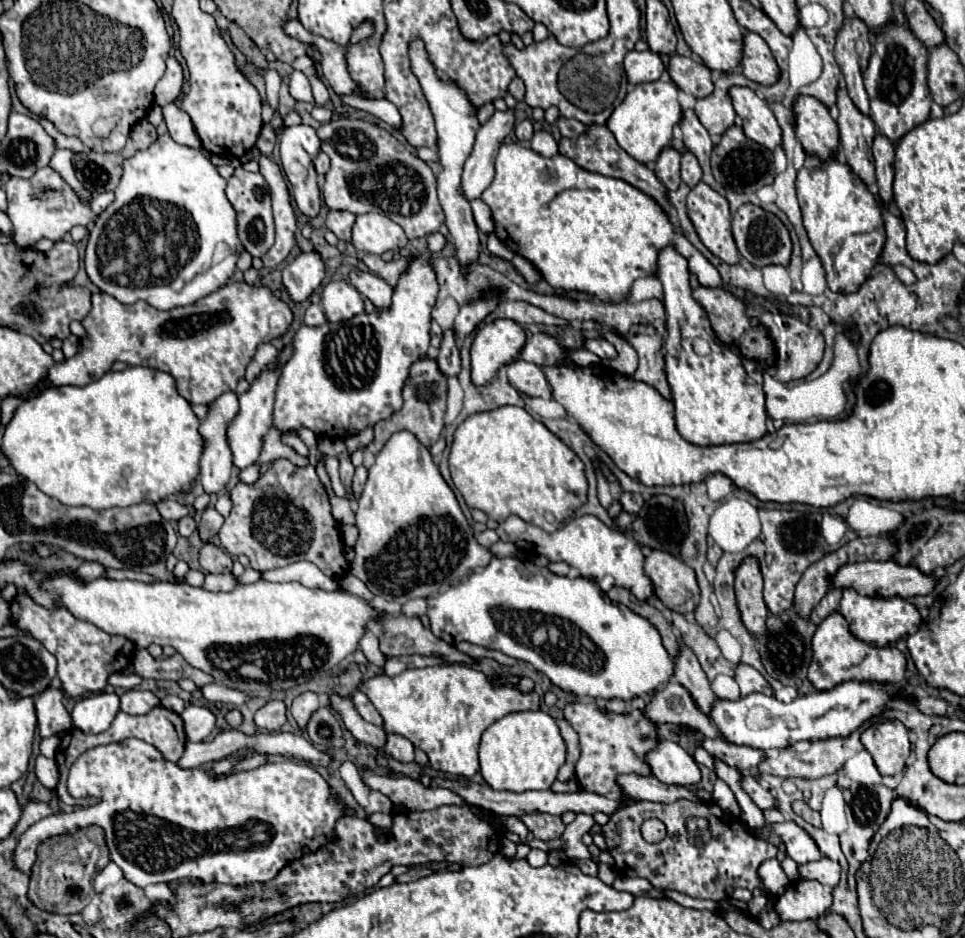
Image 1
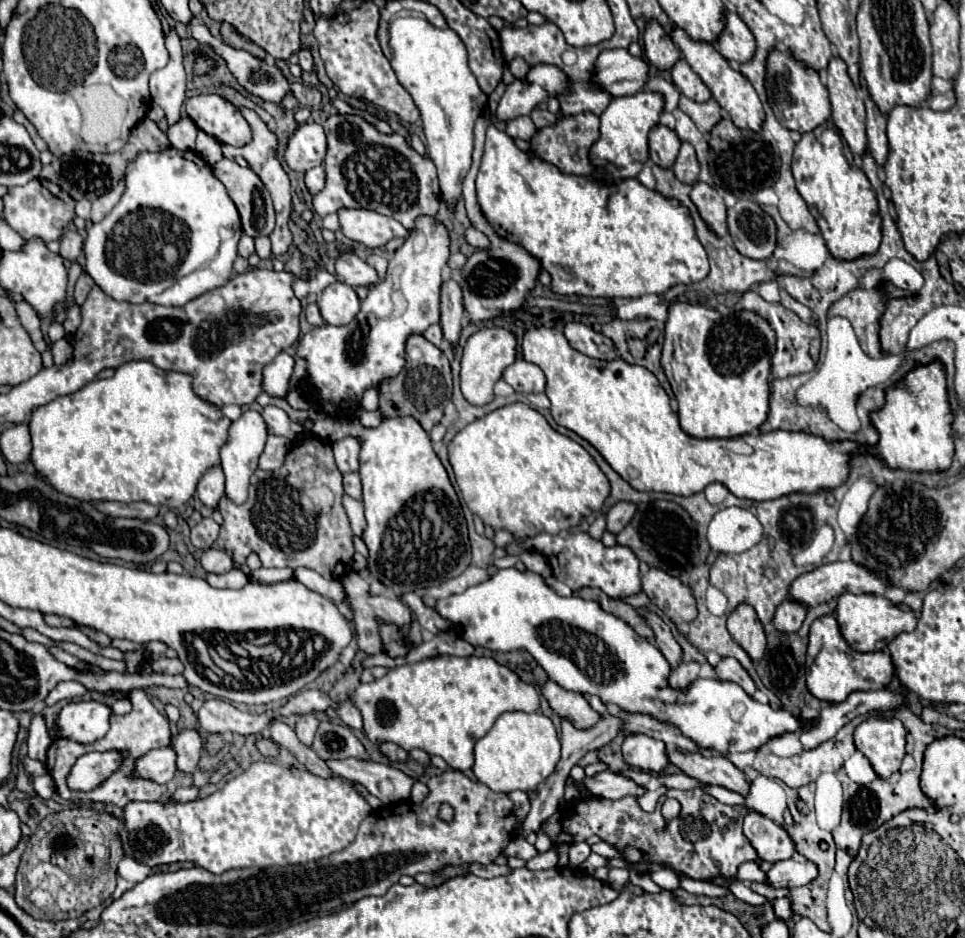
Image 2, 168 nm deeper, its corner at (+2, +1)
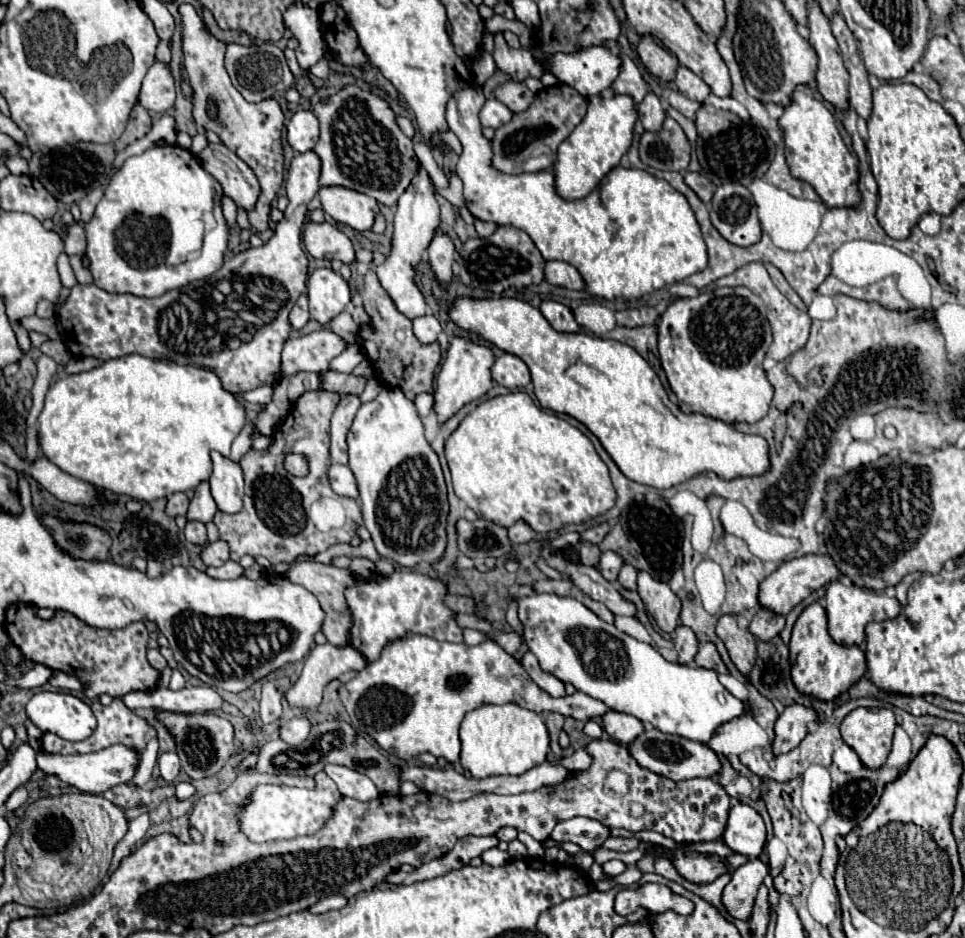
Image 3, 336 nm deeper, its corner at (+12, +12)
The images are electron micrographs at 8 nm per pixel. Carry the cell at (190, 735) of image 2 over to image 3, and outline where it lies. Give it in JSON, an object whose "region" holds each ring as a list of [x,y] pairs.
{"region":[[[167,752],[163,756],[159,756],[159,772],[161,772],[161,780],[171,784],[177,774],[179,774],[179,760],[175,752]]]}

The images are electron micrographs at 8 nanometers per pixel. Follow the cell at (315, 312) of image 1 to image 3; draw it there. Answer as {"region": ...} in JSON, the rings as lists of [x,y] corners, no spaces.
{"region":[[[301,294],[297,304],[293,306],[291,314],[289,314],[289,324],[291,330],[301,330],[305,324],[309,322],[309,306],[307,306],[307,294]]]}

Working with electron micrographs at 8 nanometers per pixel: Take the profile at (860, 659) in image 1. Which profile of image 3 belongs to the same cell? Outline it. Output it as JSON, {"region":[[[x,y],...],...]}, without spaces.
{"region":[[[817,602],[809,604],[797,618],[791,642],[791,680],[801,694],[833,700],[841,692],[849,690],[865,674],[865,652],[859,646],[841,646],[835,644],[827,632],[825,608]]]}

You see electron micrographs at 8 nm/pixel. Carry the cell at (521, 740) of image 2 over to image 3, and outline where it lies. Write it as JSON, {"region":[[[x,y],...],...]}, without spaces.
{"region":[[[485,704],[481,708],[475,708],[465,714],[459,730],[461,738],[461,766],[471,772],[473,778],[487,778],[495,774],[525,774],[527,770],[535,768],[537,764],[545,762],[547,750],[549,750],[549,732],[543,722],[543,718],[527,708],[521,708],[517,704]]]}

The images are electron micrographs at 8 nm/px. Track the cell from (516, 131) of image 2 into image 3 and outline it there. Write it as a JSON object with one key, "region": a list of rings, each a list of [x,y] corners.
{"region":[[[485,100],[483,108],[479,110],[479,122],[481,126],[489,126],[489,128],[499,128],[501,124],[507,124],[513,118],[513,112],[509,112],[509,108],[505,108],[505,104],[501,104],[499,100]]]}

